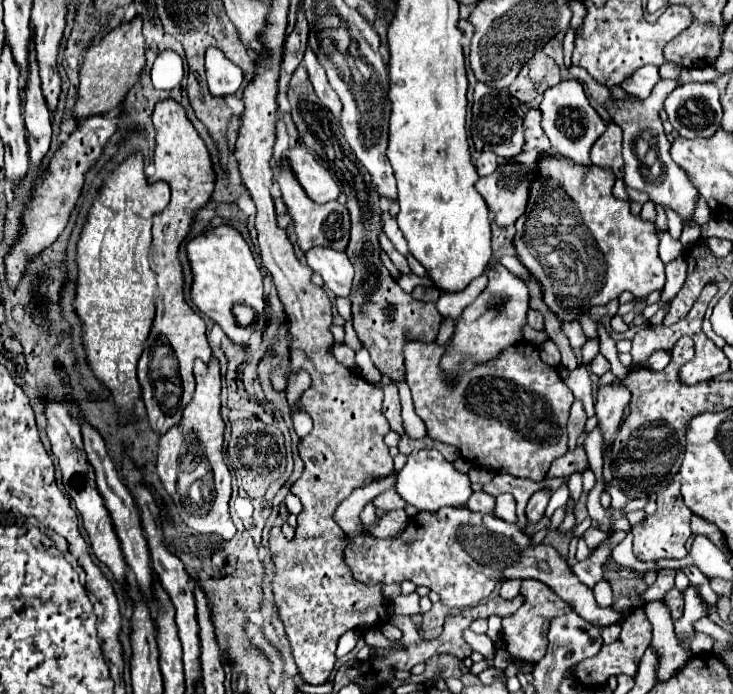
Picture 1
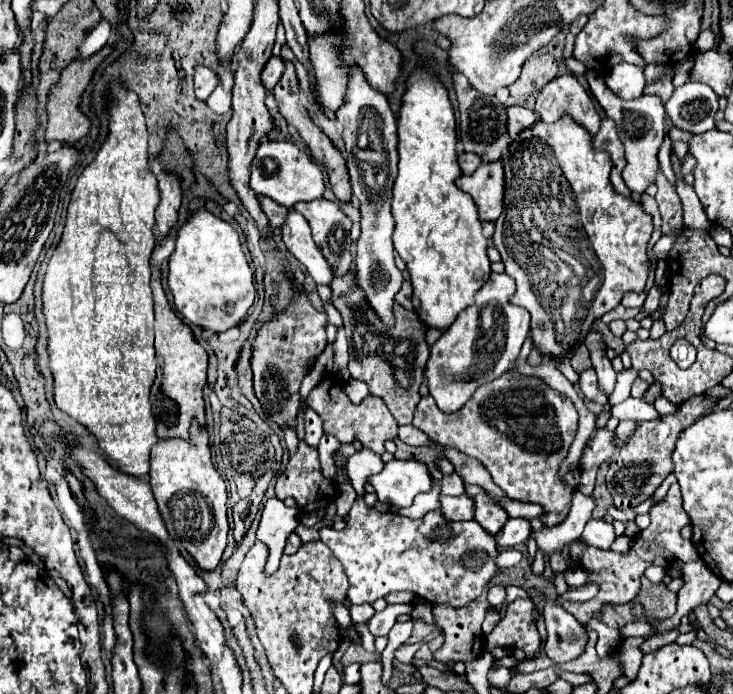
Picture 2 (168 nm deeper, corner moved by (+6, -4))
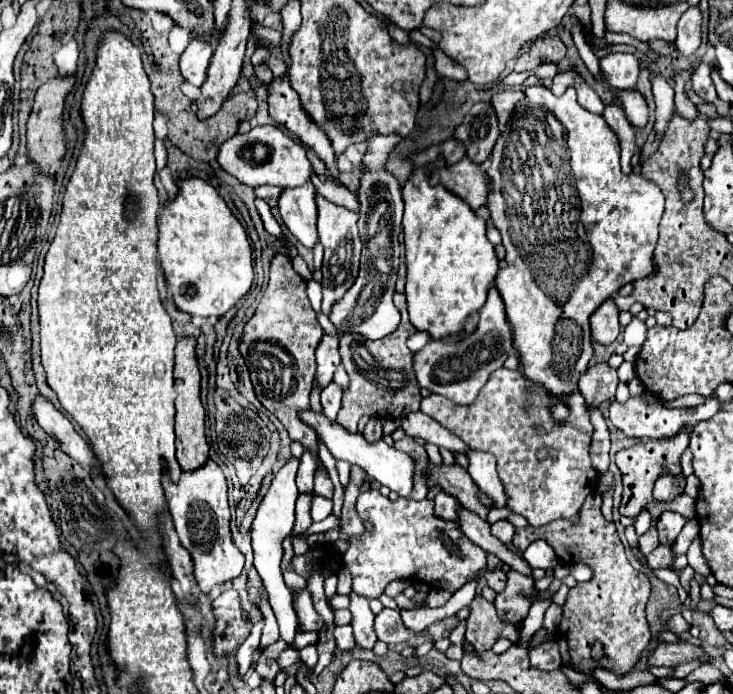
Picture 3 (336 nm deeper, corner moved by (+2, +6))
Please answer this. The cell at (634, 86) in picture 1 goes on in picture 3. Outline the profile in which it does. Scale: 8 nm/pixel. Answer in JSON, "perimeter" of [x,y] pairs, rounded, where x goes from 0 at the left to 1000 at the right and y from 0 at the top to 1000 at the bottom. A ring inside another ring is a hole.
{"perimeter":[[[829,78],[819,86],[824,115],[838,127],[865,127],[873,107],[873,89],[865,78]]]}

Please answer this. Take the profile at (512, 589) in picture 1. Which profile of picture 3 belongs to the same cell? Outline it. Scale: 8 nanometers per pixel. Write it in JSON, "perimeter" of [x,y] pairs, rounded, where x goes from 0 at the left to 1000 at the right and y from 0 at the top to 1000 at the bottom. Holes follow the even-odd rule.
{"perimeter":[[[658,821],[658,827],[660,827],[660,833],[666,836],[666,844],[677,853],[677,856],[682,856],[685,850],[688,850],[688,844],[690,844],[690,827],[685,824],[685,821]]]}

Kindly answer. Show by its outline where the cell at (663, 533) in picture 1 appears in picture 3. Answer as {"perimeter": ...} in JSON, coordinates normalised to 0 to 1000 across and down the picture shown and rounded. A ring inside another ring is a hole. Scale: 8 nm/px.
{"perimeter":[[[810,709],[805,712],[805,718],[797,720],[786,752],[756,749],[739,761],[709,761],[704,764],[698,784],[715,793],[723,781],[739,775],[756,790],[759,801],[769,813],[794,810],[808,821],[808,836],[789,839],[786,847],[778,847],[767,873],[767,893],[759,916],[767,957],[799,971],[805,971],[813,960],[824,960],[840,971],[851,971],[870,954],[887,925],[887,905],[879,885],[879,873],[887,859],[887,839],[876,836],[876,824],[859,816],[843,769],[835,769],[838,755],[821,744],[819,729],[821,718],[816,709]],[[813,922],[824,928],[827,954],[810,954],[805,948],[805,931]]]}

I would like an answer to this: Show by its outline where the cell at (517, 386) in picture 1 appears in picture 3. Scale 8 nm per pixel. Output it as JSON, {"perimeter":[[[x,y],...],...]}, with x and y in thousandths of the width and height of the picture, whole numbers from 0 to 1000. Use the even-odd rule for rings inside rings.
{"perimeter":[[[679,530],[674,539],[668,539],[663,556],[655,562],[655,571],[649,573],[647,582],[625,585],[598,568],[587,568],[584,573],[576,576],[573,594],[598,605],[603,614],[608,614],[625,631],[630,631],[644,648],[674,654],[679,666],[682,692],[688,695],[690,712],[696,718],[693,732],[698,732],[704,741],[712,741],[723,752],[723,758],[742,758],[761,746],[786,749],[797,718],[813,706],[813,695],[816,695],[816,683],[810,680],[802,660],[808,611],[797,582],[797,571],[789,562],[772,568],[769,582],[775,585],[778,599],[767,611],[756,605],[750,594],[753,582],[756,573],[737,553],[720,548],[709,533]]]}

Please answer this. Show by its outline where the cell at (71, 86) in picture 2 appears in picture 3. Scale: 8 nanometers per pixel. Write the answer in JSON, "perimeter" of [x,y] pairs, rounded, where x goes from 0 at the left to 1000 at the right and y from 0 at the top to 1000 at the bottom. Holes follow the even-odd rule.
{"perimeter":[[[90,107],[90,110],[76,110],[68,112],[65,118],[60,118],[46,141],[46,156],[44,164],[38,170],[35,179],[35,202],[38,202],[38,219],[44,233],[49,233],[55,239],[55,245],[60,248],[76,248],[82,242],[82,231],[90,222],[90,187],[85,179],[85,164],[87,164],[87,147],[90,138],[95,135],[101,124],[101,107]]]}

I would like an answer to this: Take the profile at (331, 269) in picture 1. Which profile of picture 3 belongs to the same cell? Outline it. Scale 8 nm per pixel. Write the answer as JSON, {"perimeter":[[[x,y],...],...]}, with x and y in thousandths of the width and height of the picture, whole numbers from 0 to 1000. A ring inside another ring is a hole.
{"perimeter":[[[420,262],[417,268],[385,274],[385,282],[379,288],[379,303],[390,329],[420,360],[426,360],[434,349],[428,282],[431,282],[431,271],[426,268],[426,262]]]}

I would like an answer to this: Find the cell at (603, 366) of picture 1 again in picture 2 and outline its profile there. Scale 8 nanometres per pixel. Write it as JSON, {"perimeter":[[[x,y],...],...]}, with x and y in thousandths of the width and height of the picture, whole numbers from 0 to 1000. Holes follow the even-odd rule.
{"perimeter":[[[805,530],[805,533],[797,533],[794,539],[791,539],[791,562],[794,562],[794,568],[802,573],[802,576],[808,576],[808,579],[813,579],[813,582],[829,582],[827,579],[827,568],[816,559],[816,545],[813,545],[813,536]]]}

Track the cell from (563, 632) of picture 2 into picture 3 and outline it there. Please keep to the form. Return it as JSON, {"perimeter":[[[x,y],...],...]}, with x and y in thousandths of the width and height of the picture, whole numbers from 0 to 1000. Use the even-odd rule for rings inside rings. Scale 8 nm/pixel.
{"perimeter":[[[633,732],[633,735],[628,735],[625,752],[628,752],[628,758],[630,758],[630,767],[633,767],[647,784],[652,784],[652,787],[655,787],[658,793],[663,793],[663,795],[677,798],[677,801],[679,801],[688,813],[693,813],[698,821],[704,821],[704,824],[709,824],[709,827],[726,833],[726,818],[720,816],[720,810],[718,810],[712,801],[707,801],[707,798],[701,798],[698,793],[693,793],[679,775],[674,775],[674,772],[668,769],[668,755],[666,755],[663,749],[652,746],[649,741],[641,741],[641,735]]]}

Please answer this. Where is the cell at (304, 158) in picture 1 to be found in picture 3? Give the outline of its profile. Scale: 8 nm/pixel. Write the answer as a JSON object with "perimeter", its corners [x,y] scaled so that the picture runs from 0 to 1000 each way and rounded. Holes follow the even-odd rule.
{"perimeter":[[[349,182],[338,193],[322,193],[308,207],[303,207],[303,216],[297,219],[297,233],[306,245],[311,245],[311,251],[322,254],[327,262],[333,262],[341,271],[363,268],[363,265],[379,268],[379,271],[401,271],[401,268],[412,268],[412,265],[423,262],[423,256],[428,251],[426,233],[417,225],[417,213],[409,205],[404,205],[401,199],[396,199],[393,193],[387,193],[379,182]],[[347,207],[360,207],[368,213],[363,233],[357,233],[357,236],[347,233],[347,228],[344,228]]]}

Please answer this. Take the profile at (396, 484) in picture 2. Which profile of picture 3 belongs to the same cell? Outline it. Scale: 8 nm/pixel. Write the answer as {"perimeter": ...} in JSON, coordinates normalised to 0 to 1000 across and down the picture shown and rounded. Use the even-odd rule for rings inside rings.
{"perimeter":[[[426,591],[412,594],[409,602],[415,608],[420,608],[431,620],[434,631],[445,640],[445,646],[450,648],[450,654],[456,660],[472,663],[477,669],[486,669],[486,671],[497,674],[505,689],[510,689],[513,695],[529,700],[532,706],[543,709],[551,718],[557,718],[562,712],[562,706],[565,706],[565,677],[568,677],[568,666],[557,654],[551,654],[551,651],[529,643],[524,634],[518,634],[518,637],[499,637],[491,622],[488,625],[477,625],[464,611],[453,611],[442,597],[431,597]]]}

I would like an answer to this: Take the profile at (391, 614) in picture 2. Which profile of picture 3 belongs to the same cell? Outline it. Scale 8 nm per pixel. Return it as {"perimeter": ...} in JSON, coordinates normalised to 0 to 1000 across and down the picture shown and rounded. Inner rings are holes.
{"perimeter":[[[524,876],[513,893],[510,893],[510,908],[516,914],[516,922],[527,925],[527,928],[543,928],[551,925],[554,919],[565,916],[562,911],[557,911],[546,893],[546,882],[543,879],[532,879]]]}

